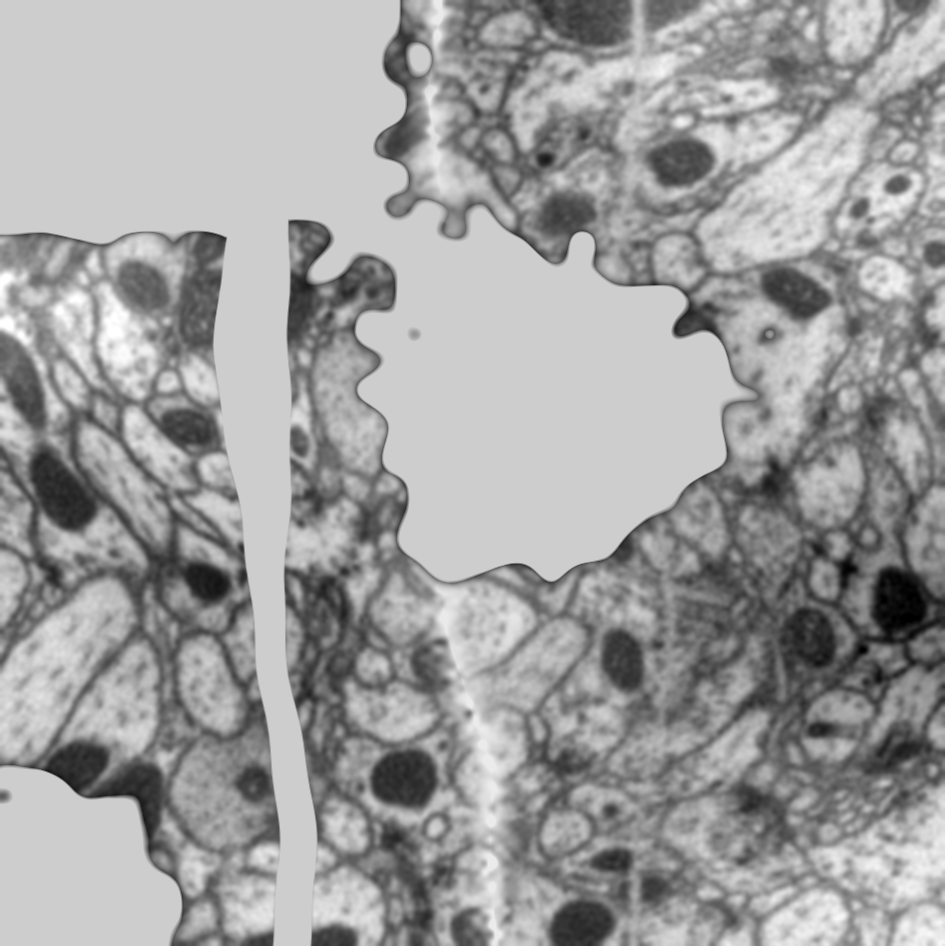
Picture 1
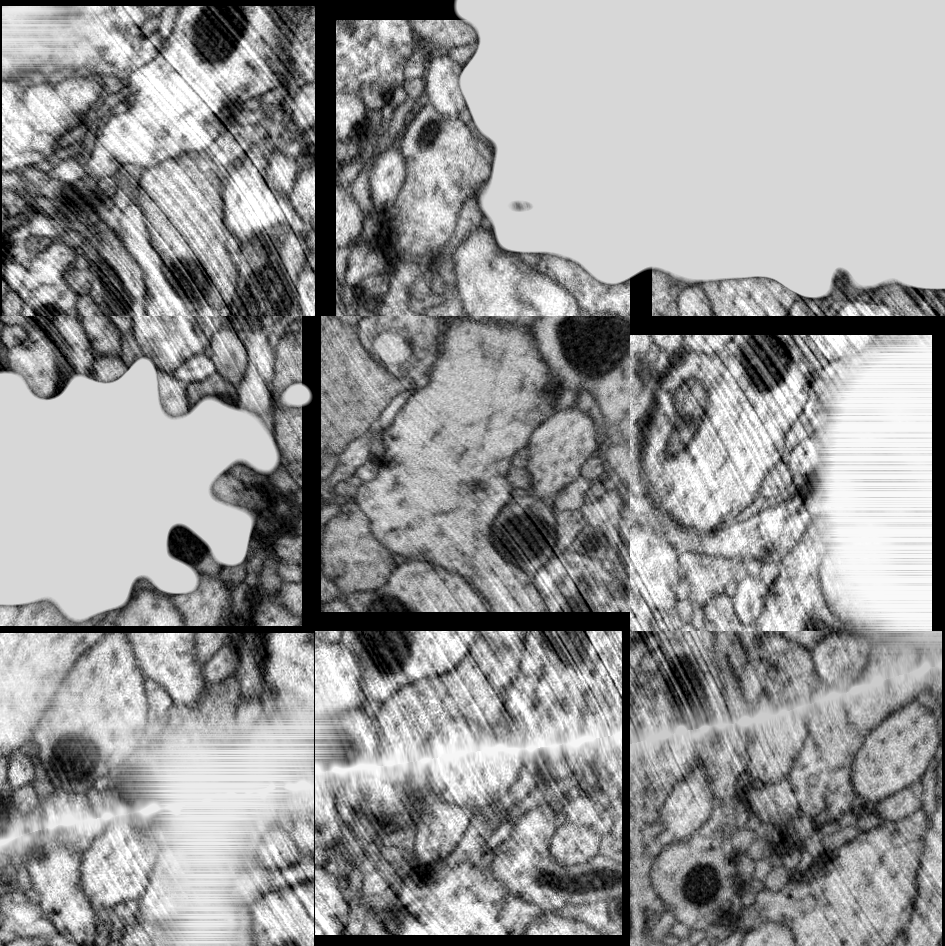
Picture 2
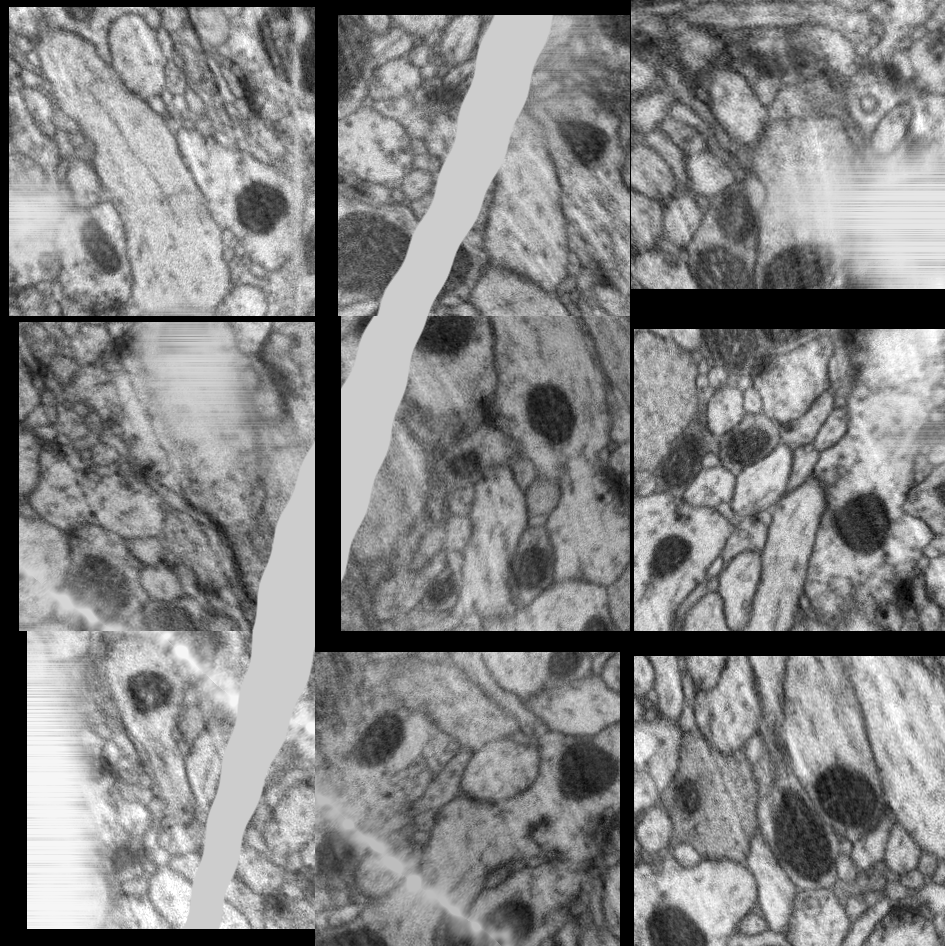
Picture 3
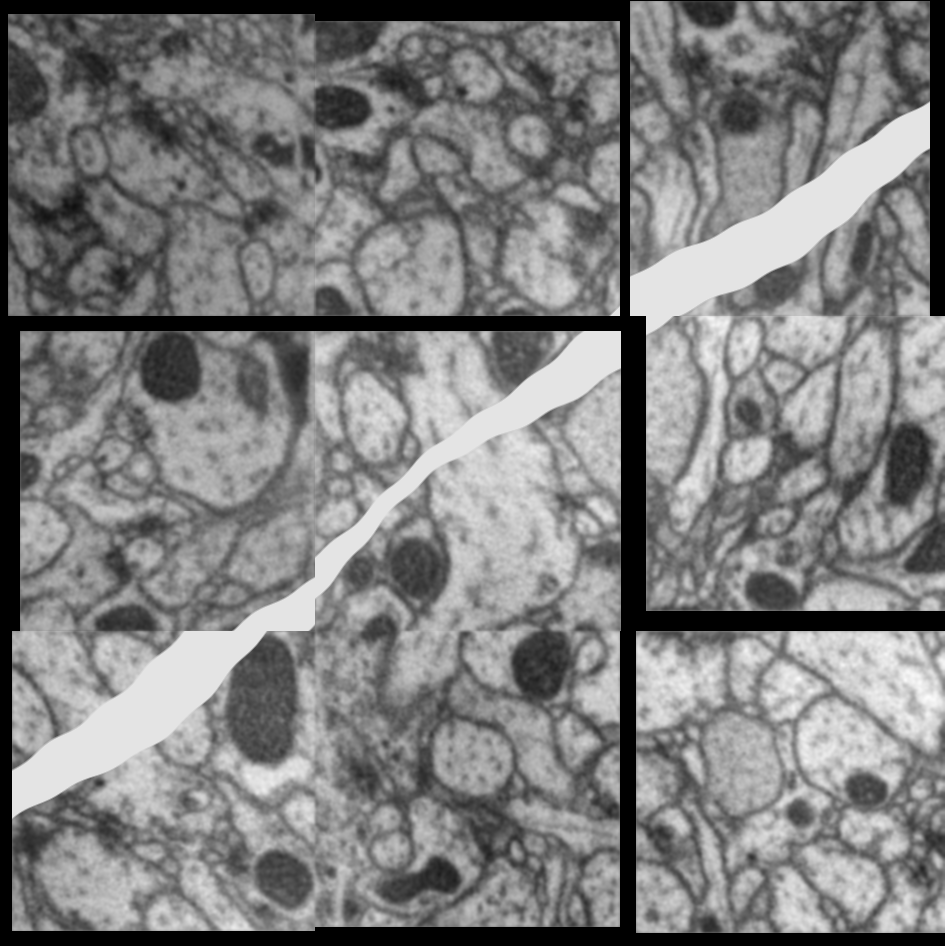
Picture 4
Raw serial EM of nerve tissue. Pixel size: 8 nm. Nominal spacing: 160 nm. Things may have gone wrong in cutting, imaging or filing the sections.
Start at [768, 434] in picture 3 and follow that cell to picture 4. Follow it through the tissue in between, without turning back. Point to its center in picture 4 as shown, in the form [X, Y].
[749, 407]

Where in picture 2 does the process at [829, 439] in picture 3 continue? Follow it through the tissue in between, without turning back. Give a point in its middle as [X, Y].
[105, 337]

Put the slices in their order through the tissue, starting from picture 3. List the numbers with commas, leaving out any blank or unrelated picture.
3, 1, 2, 4

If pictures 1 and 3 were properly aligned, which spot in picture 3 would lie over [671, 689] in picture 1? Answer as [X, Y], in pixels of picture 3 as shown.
[334, 745]

